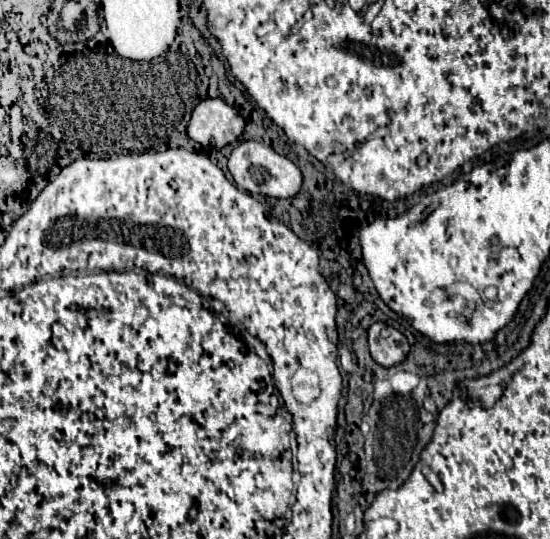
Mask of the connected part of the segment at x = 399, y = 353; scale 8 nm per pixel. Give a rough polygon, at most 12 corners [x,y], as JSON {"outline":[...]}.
{"outline":[[384,322],[370,326],[372,360],[384,368],[410,352],[404,334]]}

